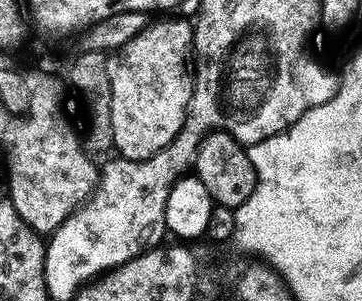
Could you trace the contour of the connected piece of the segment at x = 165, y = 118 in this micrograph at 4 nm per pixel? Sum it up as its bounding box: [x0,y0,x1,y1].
[109,16,194,160]

